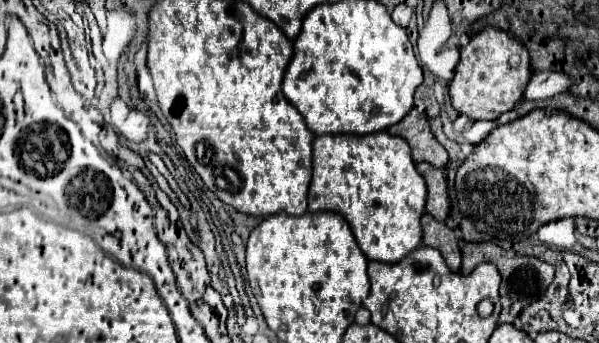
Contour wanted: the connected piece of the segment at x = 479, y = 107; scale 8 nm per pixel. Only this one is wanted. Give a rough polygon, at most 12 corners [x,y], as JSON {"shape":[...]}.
{"shape":[[498,28],[460,48],[454,110],[496,120],[530,80],[528,50]]}

